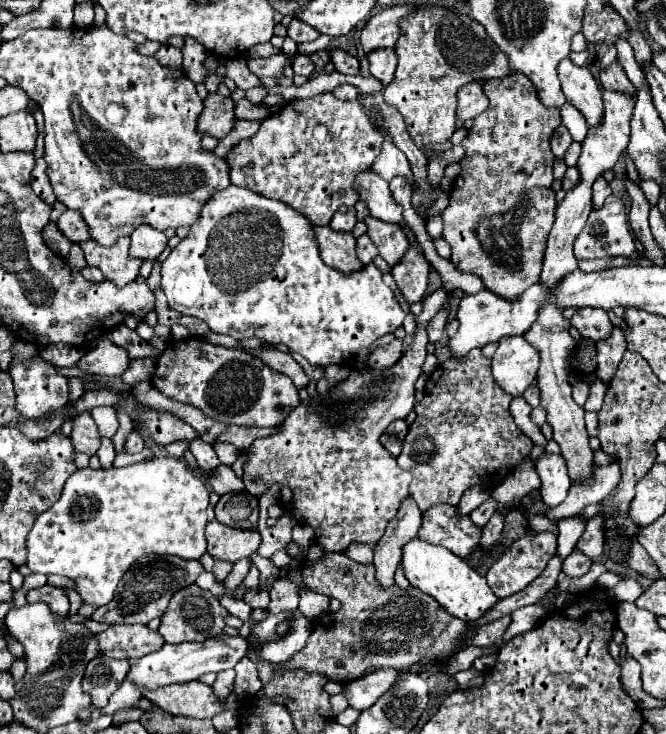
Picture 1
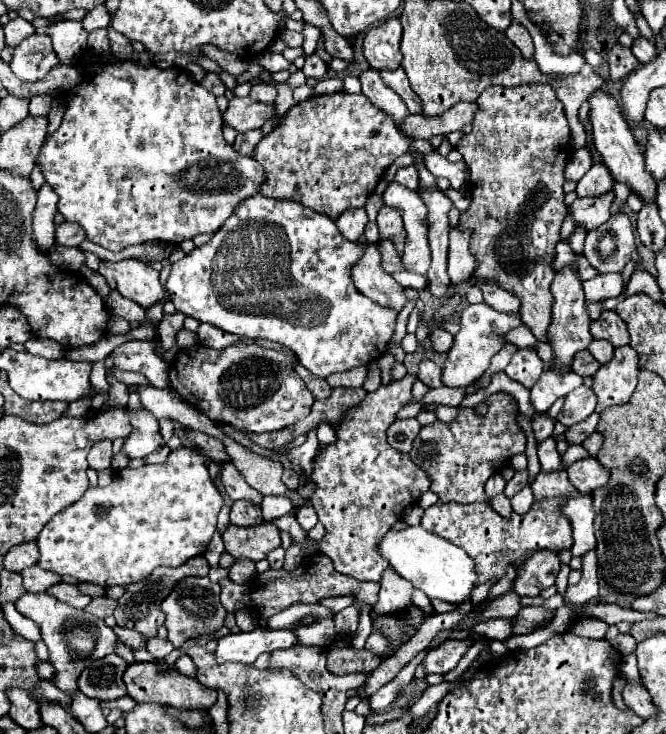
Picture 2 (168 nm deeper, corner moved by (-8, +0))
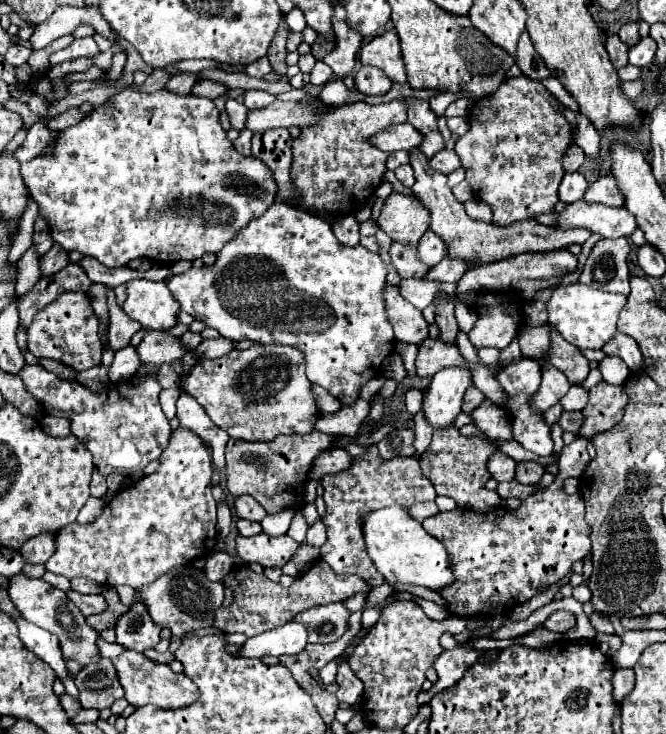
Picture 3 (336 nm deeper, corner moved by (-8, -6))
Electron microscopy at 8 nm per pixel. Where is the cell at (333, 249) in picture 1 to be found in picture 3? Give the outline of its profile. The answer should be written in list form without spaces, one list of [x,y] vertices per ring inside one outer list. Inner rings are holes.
[[[394,285],[384,287],[384,305],[388,321],[394,327],[396,341],[420,345],[428,337],[428,323],[424,321],[422,311],[418,311],[412,303],[408,303],[400,295],[398,287]]]

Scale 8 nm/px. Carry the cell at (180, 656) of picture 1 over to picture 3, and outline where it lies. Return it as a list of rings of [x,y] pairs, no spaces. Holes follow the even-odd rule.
[[[286,623],[282,627],[276,627],[272,631],[266,631],[262,635],[246,639],[246,643],[240,647],[240,657],[280,657],[280,655],[298,655],[306,647],[308,631],[302,623]]]

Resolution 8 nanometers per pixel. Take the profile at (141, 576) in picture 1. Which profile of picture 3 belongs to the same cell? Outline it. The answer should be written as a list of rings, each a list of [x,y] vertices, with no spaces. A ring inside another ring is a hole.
[[[134,601],[130,609],[116,621],[116,641],[134,651],[154,649],[160,643],[160,627],[152,623],[148,607],[142,601]]]

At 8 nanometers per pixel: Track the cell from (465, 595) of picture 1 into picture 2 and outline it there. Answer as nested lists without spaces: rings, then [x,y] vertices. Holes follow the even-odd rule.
[[[422,525],[406,527],[402,531],[390,529],[382,537],[382,541],[378,541],[378,553],[400,577],[410,581],[416,589],[424,591],[430,599],[438,597],[448,603],[460,605],[470,597],[470,591],[474,589],[476,571],[472,559],[464,553],[464,549],[446,539],[440,539],[434,533],[428,533]]]

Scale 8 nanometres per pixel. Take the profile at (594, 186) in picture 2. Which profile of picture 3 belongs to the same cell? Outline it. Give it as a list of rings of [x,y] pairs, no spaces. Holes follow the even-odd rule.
[[[612,175],[600,177],[594,183],[588,185],[582,201],[586,203],[602,203],[608,207],[622,207],[624,199],[616,187],[616,179],[612,179]]]

